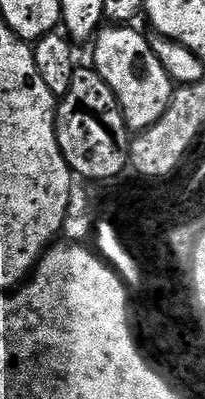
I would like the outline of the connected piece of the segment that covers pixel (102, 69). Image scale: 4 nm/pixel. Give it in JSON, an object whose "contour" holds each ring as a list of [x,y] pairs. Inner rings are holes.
{"contour":[[[107,26],[94,37],[95,61],[93,67],[99,73],[99,77],[113,90],[113,94],[119,103],[119,109],[123,111],[123,121],[127,123],[132,133],[144,132],[146,128],[152,128],[169,110],[169,102],[173,95],[173,85],[169,74],[165,74],[165,66],[157,62],[157,54],[153,54],[150,39],[135,29],[135,26]]]}

